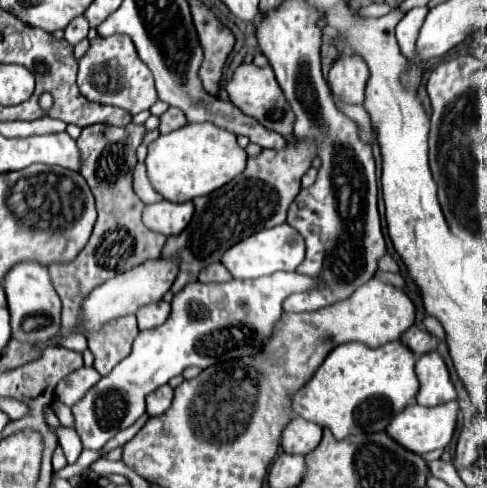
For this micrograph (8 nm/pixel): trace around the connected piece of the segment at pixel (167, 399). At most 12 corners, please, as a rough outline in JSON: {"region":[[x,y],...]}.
{"region":[[170,385],[146,397],[146,413],[162,415],[172,403]]}

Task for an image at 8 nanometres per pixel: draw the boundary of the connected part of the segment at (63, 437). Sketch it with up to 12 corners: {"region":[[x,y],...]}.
{"region":[[74,429],[56,431],[68,463],[76,463],[82,441]]}

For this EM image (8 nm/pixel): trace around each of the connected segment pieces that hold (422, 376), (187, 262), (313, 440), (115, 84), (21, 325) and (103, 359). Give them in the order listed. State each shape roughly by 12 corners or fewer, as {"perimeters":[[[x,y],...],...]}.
{"perimeters":[[[440,353],[416,361],[418,405],[456,399],[456,389]],[[262,149],[196,197],[170,235],[172,293],[256,231],[286,223],[316,149]],[[294,417],[282,431],[286,453],[310,453],[322,427]],[[96,37],[80,61],[88,101],[132,115],[158,101],[128,37]],[[14,265],[2,279],[12,337],[60,331],[60,297],[46,265]],[[134,315],[112,321],[88,337],[94,369],[108,375],[130,355]]]}

